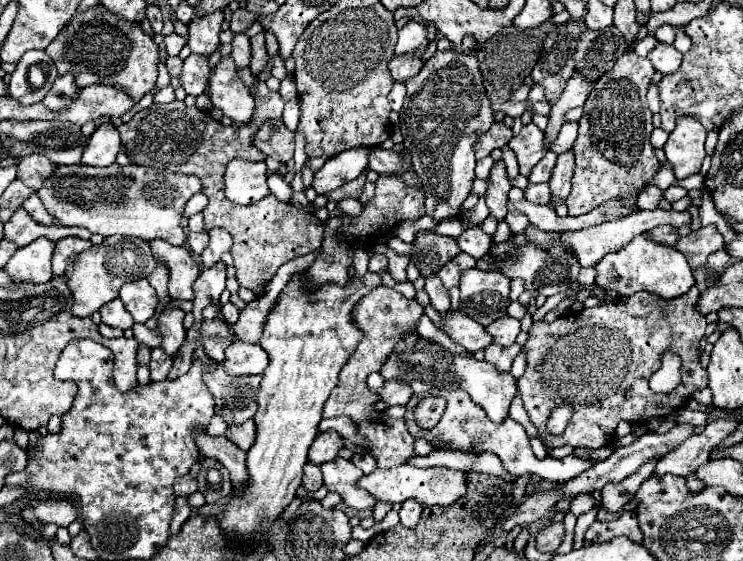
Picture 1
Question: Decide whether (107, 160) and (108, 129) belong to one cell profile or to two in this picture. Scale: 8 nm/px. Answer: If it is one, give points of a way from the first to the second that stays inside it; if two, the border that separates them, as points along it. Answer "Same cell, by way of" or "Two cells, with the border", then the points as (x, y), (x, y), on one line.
Same cell, by way of (102, 145)

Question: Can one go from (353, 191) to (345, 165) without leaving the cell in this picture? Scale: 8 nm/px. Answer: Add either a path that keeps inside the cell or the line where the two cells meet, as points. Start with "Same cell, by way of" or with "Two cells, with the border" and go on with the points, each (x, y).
Two cells, with the border (327, 195), (329, 192), (333, 192), (333, 190), (343, 186), (343, 184), (358, 178), (363, 173), (363, 170), (368, 167)

